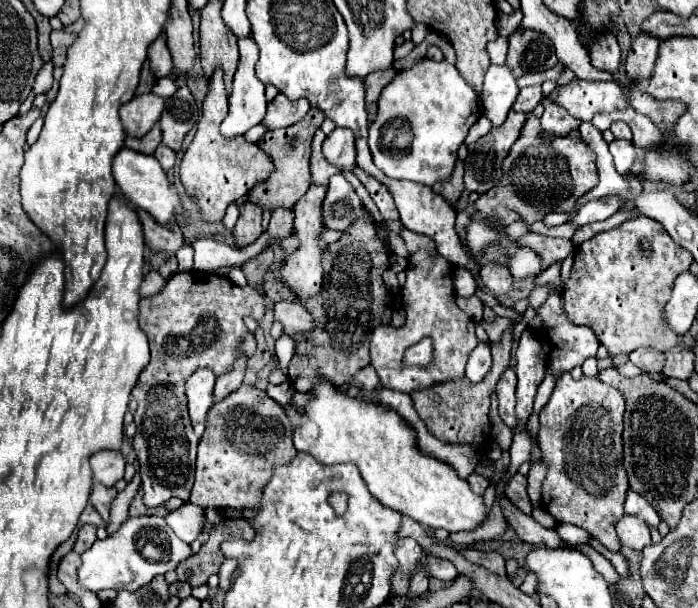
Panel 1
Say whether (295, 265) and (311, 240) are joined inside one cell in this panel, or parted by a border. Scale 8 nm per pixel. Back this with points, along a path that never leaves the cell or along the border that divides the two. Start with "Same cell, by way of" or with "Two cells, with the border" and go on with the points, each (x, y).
Same cell, by way of (293, 264)

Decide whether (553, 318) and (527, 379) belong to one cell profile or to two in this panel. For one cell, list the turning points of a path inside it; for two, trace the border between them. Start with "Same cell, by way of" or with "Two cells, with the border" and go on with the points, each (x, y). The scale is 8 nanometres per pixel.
Two cells, with the border (533, 332), (534, 336), (537, 336), (537, 339), (540, 341), (540, 344), (542, 345), (543, 357), (546, 361), (545, 367), (547, 367), (548, 370)

